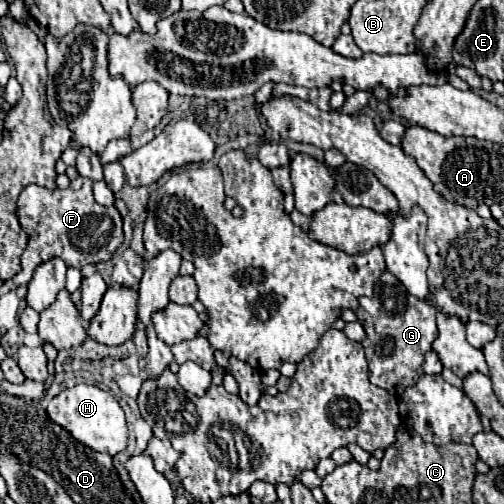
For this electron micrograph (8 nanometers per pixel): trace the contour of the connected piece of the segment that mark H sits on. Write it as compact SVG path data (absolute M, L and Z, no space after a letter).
M76 384L72 388L62 390L58 396L44 402L44 410L54 424L62 426L76 442L80 442L86 448L92 448L96 452L104 452L110 456L126 448L128 428L124 420L124 410L120 408L118 400L110 392L100 390L94 384Z

